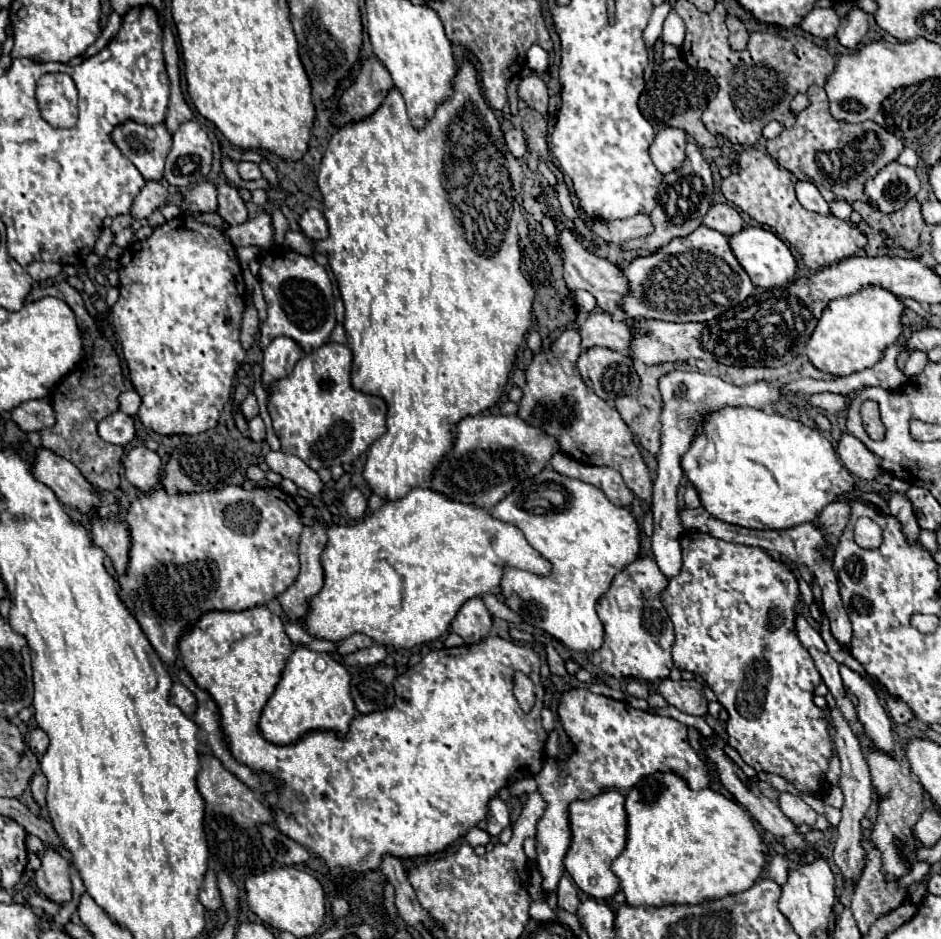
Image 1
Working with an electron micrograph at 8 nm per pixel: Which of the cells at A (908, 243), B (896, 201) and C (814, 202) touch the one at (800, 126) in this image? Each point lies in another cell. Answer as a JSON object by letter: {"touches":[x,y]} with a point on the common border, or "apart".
{"A":{"touches":[859,200]},"B":{"touches":[872,176]},"C":{"touches":[816,187]}}

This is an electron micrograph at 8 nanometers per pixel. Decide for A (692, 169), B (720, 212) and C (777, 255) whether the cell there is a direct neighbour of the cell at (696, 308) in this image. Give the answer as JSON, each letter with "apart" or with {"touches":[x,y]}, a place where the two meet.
{"A":{"touches":[677,237]},"B":{"touches":[715,230]},"C":{"touches":[740,264]}}

